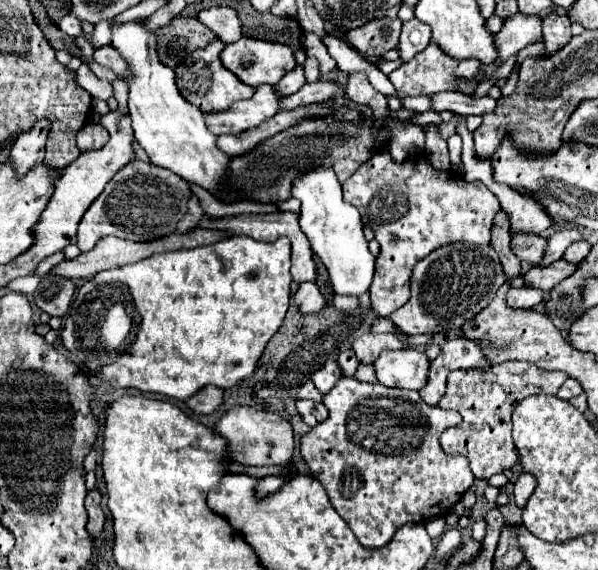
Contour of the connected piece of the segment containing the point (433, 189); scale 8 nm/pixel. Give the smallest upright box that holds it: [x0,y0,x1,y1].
[344,152,500,316]

